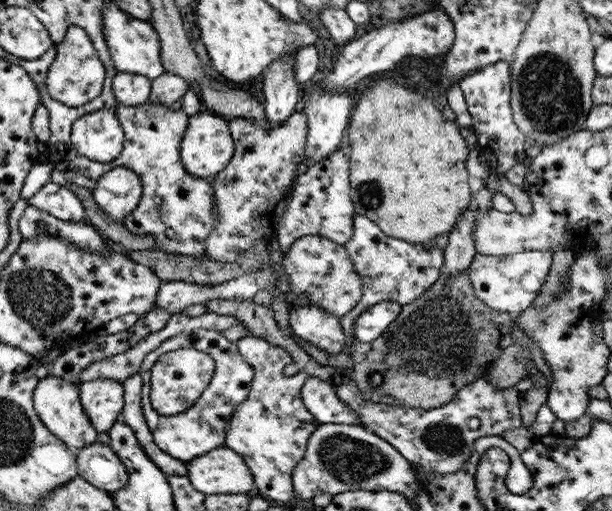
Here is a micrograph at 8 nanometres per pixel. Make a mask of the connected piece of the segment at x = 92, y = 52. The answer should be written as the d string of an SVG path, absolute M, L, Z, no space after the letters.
M73 26L68 30L64 43L59 46L56 61L48 70L48 81L45 90L53 99L62 102L65 106L80 107L100 97L107 77L106 67L101 63L92 40L81 28Z

